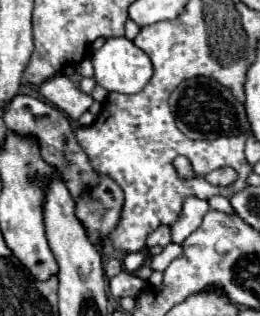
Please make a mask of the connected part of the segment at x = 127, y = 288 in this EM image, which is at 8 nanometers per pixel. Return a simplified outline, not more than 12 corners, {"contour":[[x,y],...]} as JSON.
{"contour":[[122,270],[110,278],[114,298],[138,298],[148,282]]}

